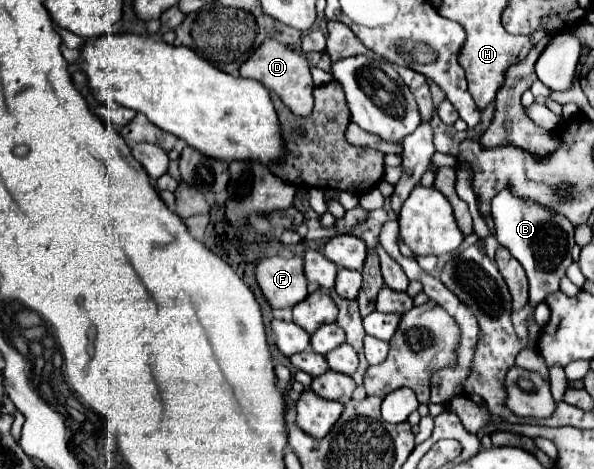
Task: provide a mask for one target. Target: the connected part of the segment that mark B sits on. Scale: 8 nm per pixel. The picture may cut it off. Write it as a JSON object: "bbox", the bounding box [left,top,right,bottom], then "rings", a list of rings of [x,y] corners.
{"bbox":[491,189,575,303],"rings":[[[503,189],[493,197],[491,217],[495,221],[497,241],[511,251],[511,255],[523,265],[529,277],[529,301],[539,303],[549,293],[555,293],[559,289],[559,279],[569,267],[571,247],[575,245],[571,221],[547,209],[545,205],[527,201],[523,197],[515,197],[509,189]]]}

